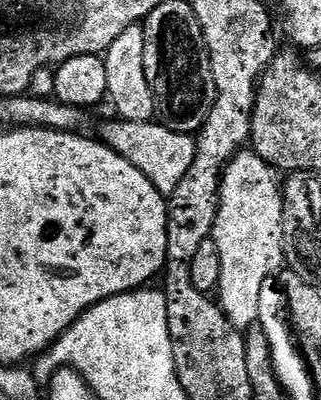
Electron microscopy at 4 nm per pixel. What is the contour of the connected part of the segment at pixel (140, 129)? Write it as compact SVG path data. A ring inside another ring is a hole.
M111 118L100 128L99 139L107 148L113 148L130 166L138 166L146 178L166 198L172 195L178 182L186 178L186 170L190 170L190 162L194 162L196 141L187 132L175 132L165 124L147 120L146 122L130 122L119 118Z

